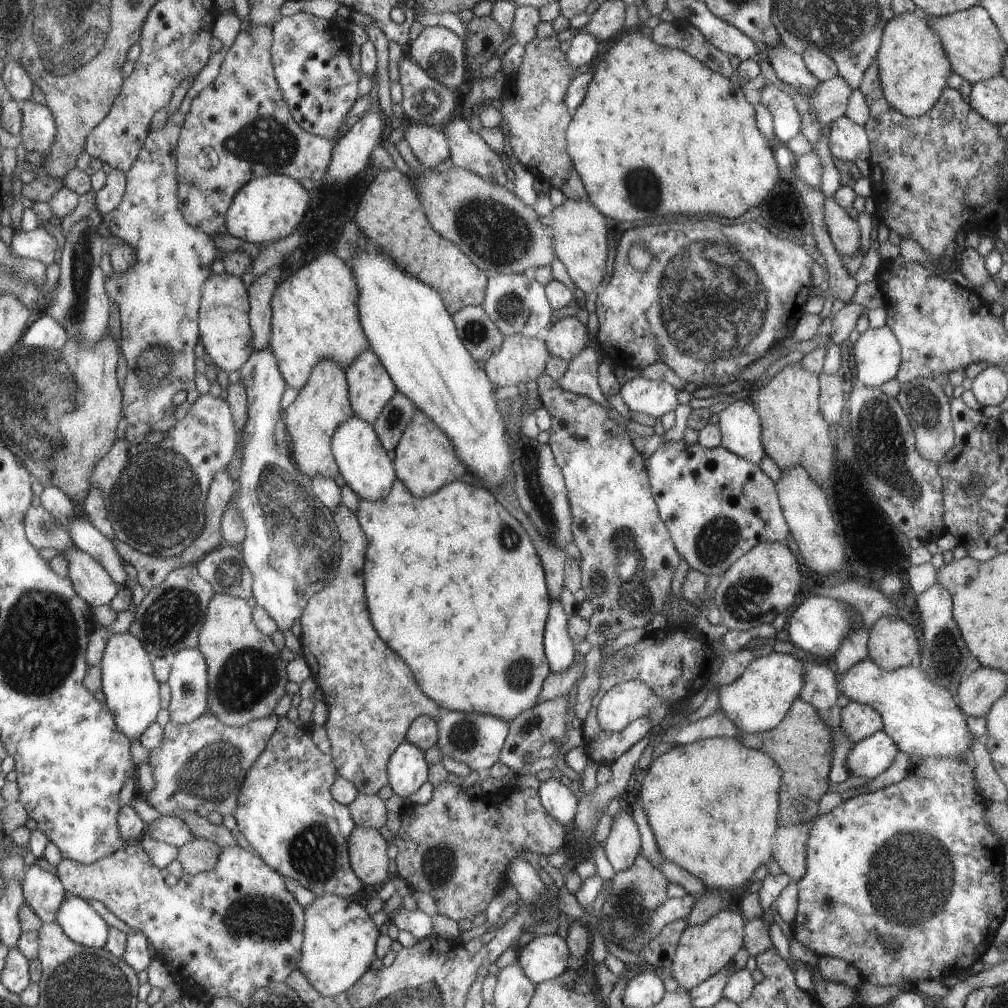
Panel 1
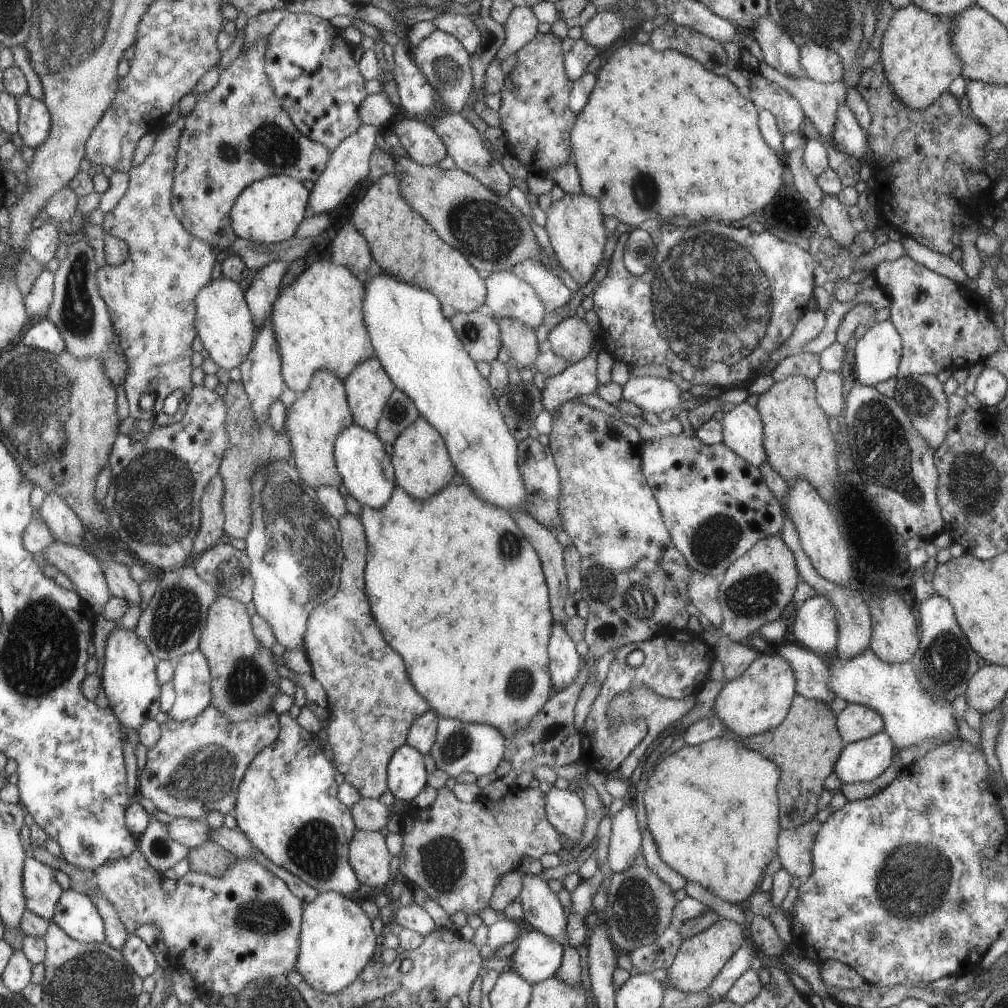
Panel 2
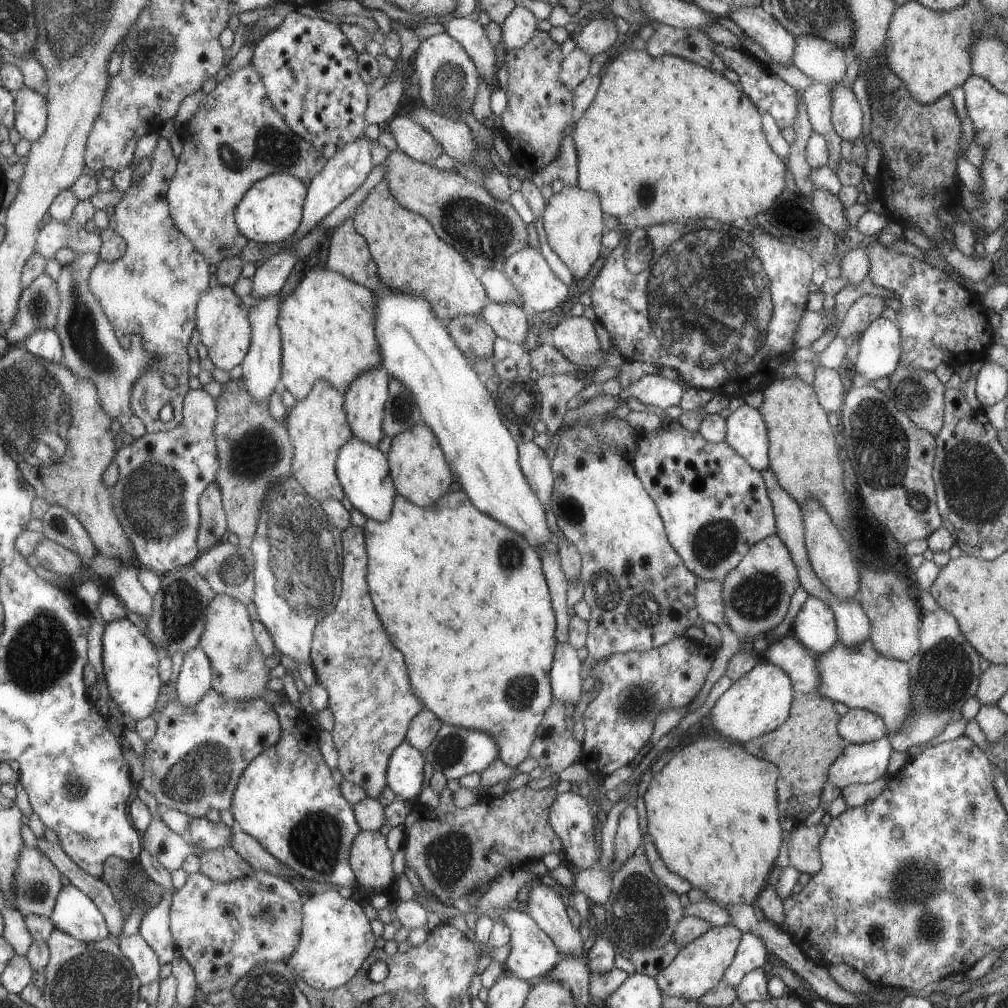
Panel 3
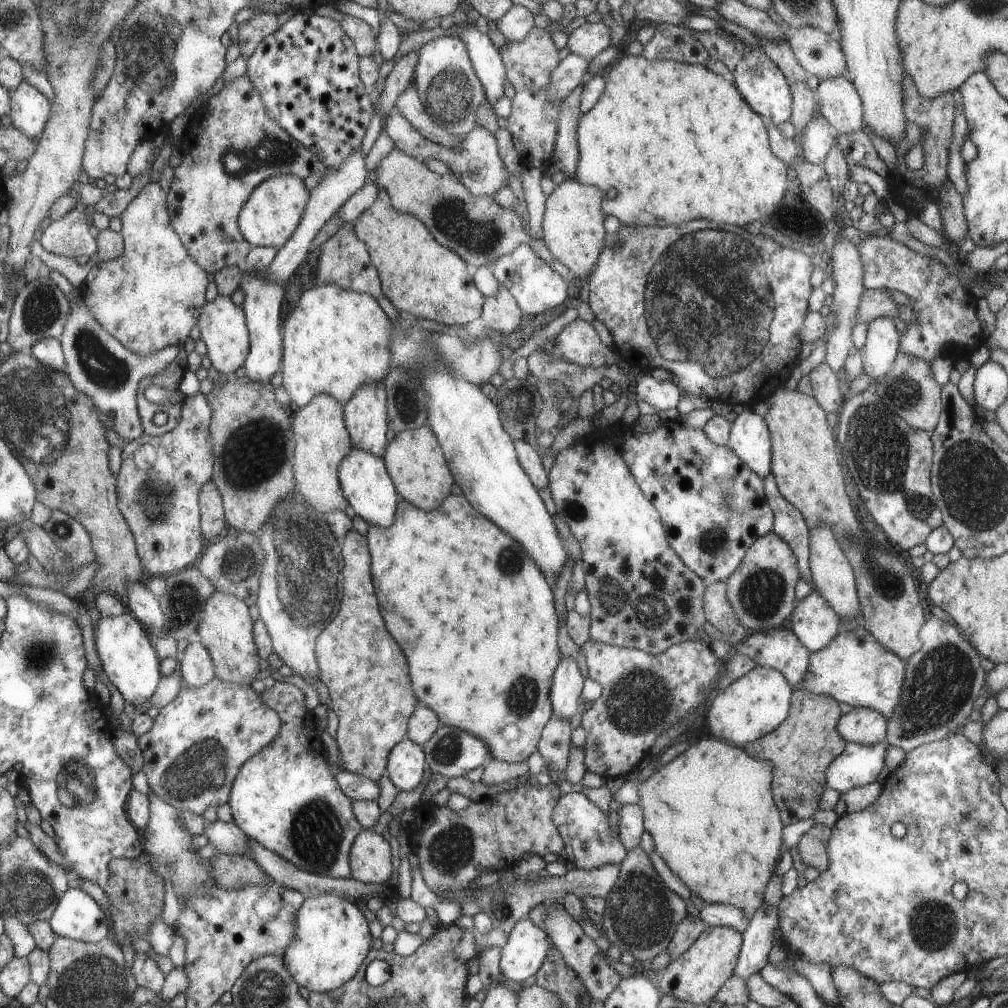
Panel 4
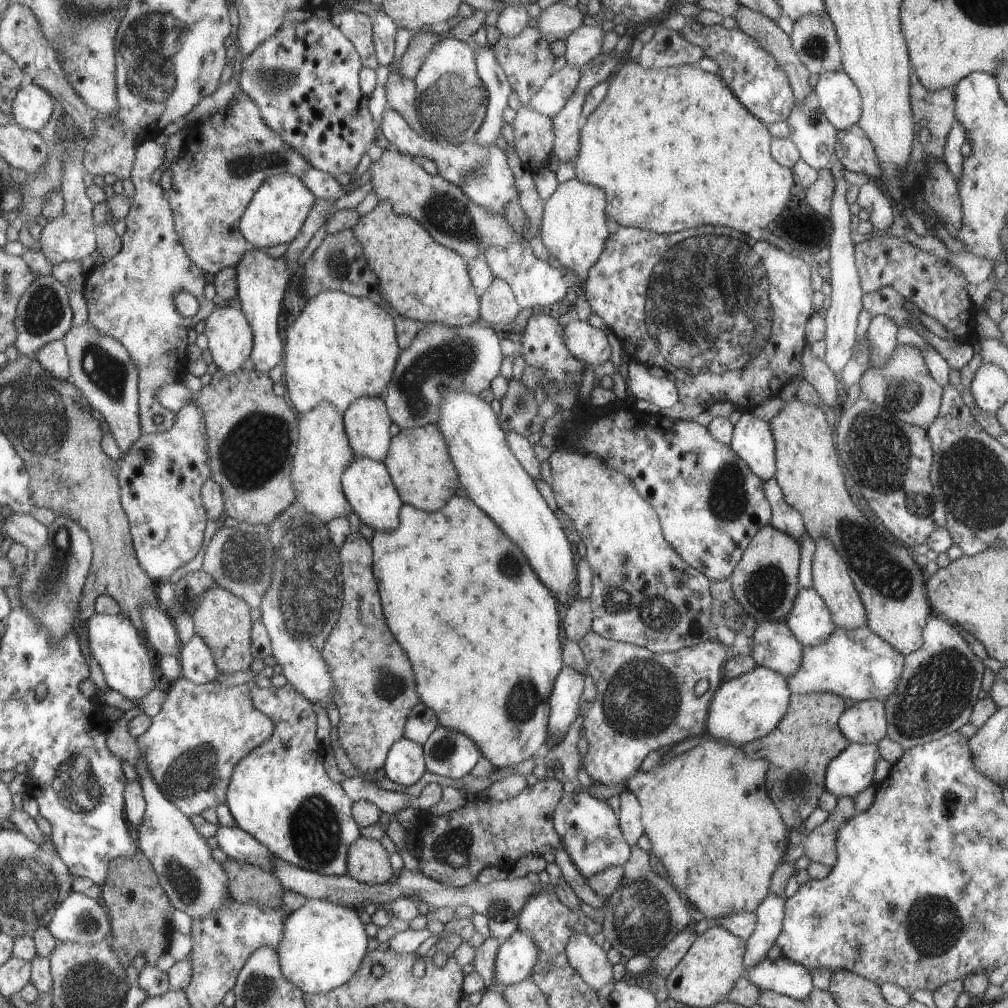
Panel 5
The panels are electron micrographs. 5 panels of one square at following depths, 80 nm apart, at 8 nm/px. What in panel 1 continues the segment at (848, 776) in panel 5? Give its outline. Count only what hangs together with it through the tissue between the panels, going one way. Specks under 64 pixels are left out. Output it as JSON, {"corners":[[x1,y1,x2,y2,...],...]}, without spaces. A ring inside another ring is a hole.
{"corners":[[877,731,856,742,846,754,846,767,853,776,872,779,887,768,898,747,886,732]]}

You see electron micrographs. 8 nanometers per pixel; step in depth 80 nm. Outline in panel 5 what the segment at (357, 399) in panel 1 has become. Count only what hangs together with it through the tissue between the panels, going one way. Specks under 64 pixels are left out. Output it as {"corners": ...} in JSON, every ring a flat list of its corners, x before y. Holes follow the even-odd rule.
{"corners":[[363,397,356,400,344,414,344,425,359,457,384,461,387,458,390,440,390,415,385,397]]}

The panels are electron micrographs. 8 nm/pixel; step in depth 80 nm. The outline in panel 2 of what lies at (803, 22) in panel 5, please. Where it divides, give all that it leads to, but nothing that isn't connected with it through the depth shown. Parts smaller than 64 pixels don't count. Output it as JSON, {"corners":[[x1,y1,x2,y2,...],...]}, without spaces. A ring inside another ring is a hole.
{"corners":[[813,42,803,43,798,49,805,78,823,84,842,80,843,65,835,51]]}

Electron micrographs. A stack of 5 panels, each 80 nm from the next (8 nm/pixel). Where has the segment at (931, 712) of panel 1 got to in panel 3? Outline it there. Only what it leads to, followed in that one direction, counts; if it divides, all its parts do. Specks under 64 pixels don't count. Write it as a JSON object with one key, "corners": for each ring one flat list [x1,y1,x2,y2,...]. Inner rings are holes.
{"corners":[[869,638,860,642,858,645,844,645,839,640,828,650,819,653,817,656,817,672,819,684,818,694,827,697,833,702,842,702,849,709,851,707,867,709,868,711,879,714,885,721,887,732,898,731,898,728,908,719,910,713,910,680,909,665,906,661,892,659,877,652]]}

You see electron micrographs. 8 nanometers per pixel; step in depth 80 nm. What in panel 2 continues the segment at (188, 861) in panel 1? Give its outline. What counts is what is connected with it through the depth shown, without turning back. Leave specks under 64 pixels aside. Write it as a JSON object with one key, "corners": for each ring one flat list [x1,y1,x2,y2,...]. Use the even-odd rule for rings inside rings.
{"corners":[[211,841,200,847,192,848,187,860,189,860,190,870,221,877,238,858,219,843]]}

